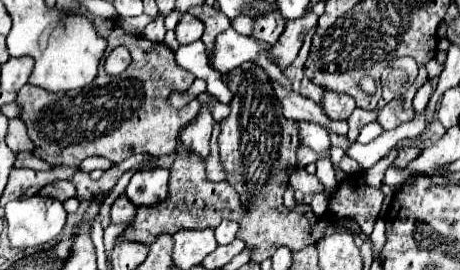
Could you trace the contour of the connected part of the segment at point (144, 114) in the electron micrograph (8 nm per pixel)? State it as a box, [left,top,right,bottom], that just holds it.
[18,17,200,167]

